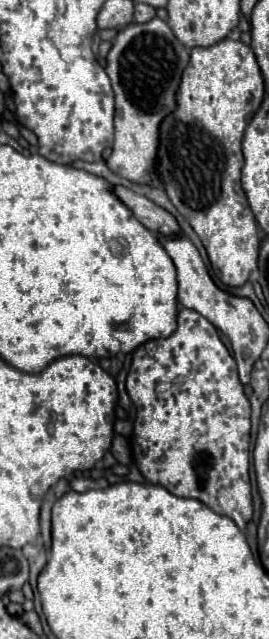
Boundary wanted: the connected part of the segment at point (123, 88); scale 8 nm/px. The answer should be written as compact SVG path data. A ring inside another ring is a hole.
M159 17L147 23L131 23L113 39L105 73L115 91L115 143L107 165L119 177L135 183L153 181L151 169L153 157L157 157L157 125L161 117L175 109L175 93L187 61L187 47L177 41L169 25Z

